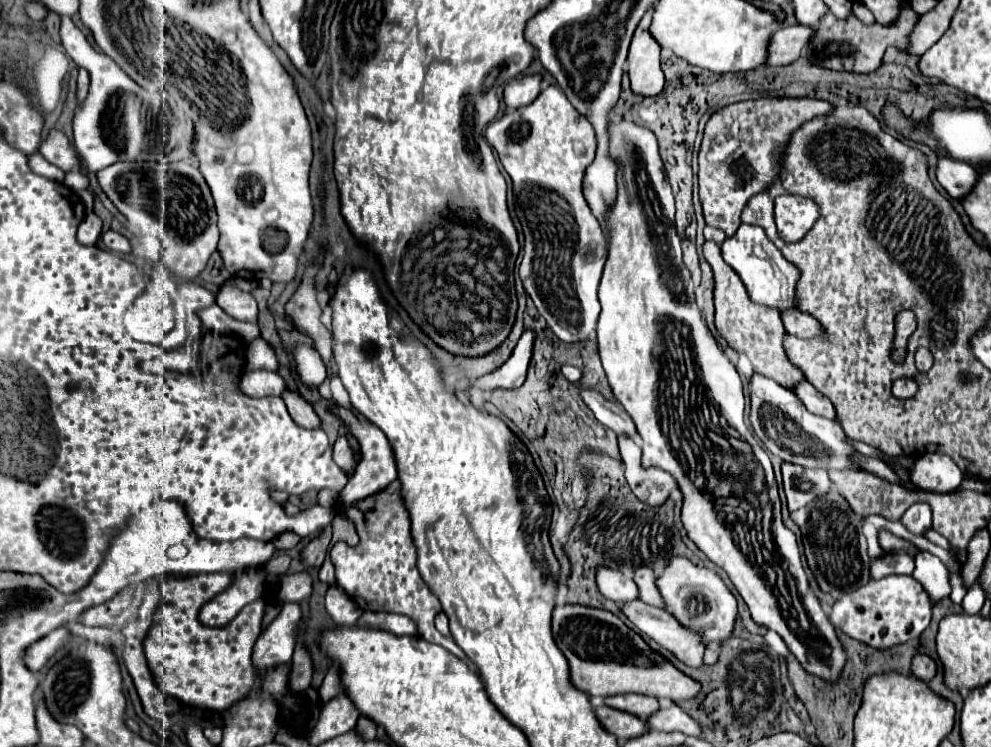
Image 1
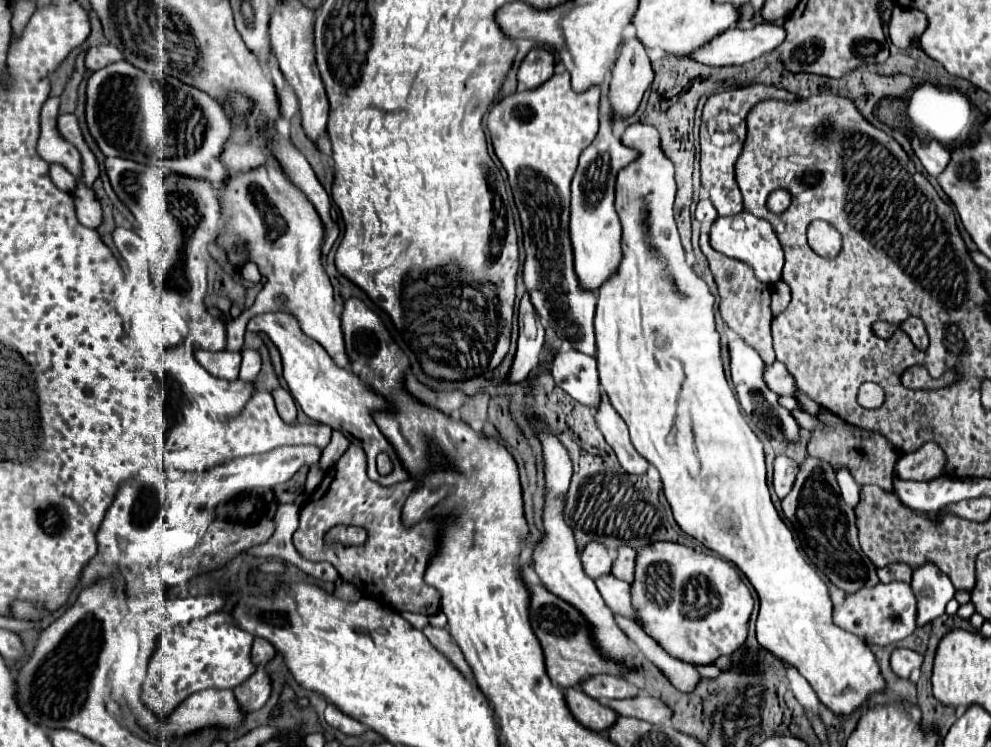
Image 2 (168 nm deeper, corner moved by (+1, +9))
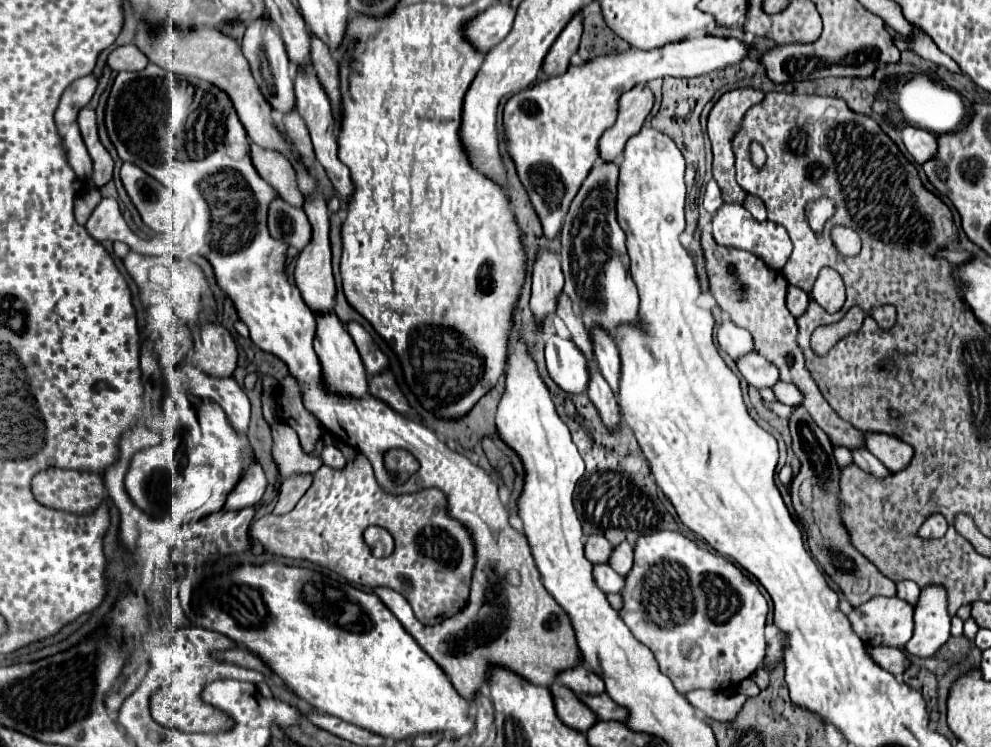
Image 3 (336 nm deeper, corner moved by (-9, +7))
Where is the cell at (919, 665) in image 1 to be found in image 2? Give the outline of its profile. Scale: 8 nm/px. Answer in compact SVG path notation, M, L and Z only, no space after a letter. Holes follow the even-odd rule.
M894 649L892 655L890 655L890 667L892 667L892 671L898 677L904 677L904 679L908 679L912 669L920 667L922 661L924 661L922 655L918 655L916 651L910 651L910 649Z

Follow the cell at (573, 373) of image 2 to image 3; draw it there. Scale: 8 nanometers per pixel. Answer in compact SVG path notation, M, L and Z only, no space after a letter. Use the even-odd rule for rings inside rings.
M558 335L546 343L546 367L552 381L574 395L586 393L590 383L590 369L586 355L576 347L574 341L566 341Z

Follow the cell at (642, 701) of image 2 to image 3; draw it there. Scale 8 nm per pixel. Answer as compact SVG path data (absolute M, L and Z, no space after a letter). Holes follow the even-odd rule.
M608 693L596 695L596 697L580 697L596 715L600 721L626 721L628 709L616 705Z

